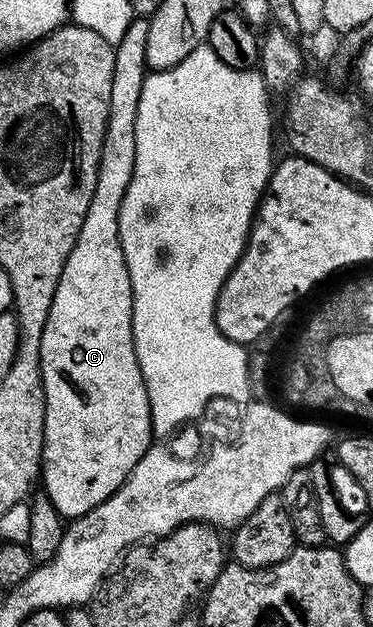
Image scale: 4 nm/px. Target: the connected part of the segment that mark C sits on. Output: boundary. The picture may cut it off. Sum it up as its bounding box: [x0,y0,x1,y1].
[40,17,155,521]

